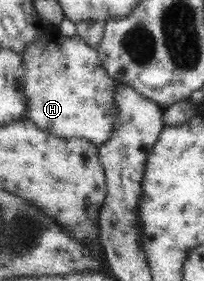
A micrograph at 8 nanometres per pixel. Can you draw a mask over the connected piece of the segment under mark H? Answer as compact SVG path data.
M46 28L20 54L24 80L21 92L26 96L25 118L39 130L61 138L84 138L99 146L114 129L115 81L100 65L96 49L87 46L77 34L65 38L55 28Z

